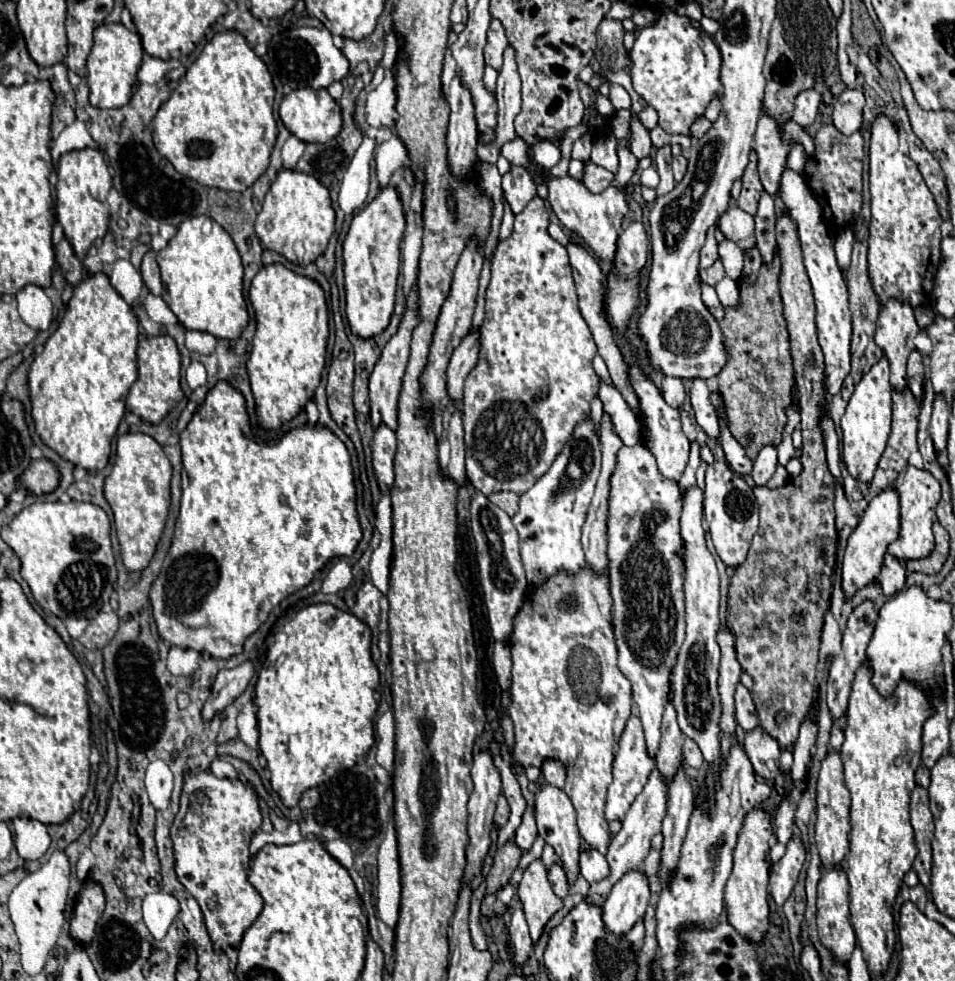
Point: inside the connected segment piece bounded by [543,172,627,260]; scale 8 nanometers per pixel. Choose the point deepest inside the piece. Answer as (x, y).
(597, 217)

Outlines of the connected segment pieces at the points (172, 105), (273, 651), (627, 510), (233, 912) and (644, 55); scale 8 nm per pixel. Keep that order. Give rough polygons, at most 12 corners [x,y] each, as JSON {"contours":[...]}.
{"contours":[[[215,34],[151,122],[203,186],[243,192],[277,140],[275,88]],[[333,604],[275,634],[255,686],[285,808],[375,744],[371,630]],[[643,446],[609,480],[619,670],[655,756],[685,640],[683,494]],[[185,776],[175,872],[213,948],[239,948],[263,898],[247,882],[257,794]],[[669,10],[631,50],[635,92],[689,134],[721,88],[713,38]]]}

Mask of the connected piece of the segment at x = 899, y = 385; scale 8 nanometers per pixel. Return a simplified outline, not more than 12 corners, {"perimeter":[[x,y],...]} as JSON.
{"perimeter":[[889,298],[875,342],[891,364],[891,386],[905,390],[907,356],[921,332],[909,302]]}

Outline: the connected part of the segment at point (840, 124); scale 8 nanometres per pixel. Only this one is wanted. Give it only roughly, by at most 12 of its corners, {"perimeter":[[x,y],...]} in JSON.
{"perimeter":[[845,90],[833,110],[833,124],[853,134],[861,124],[865,96]]}

